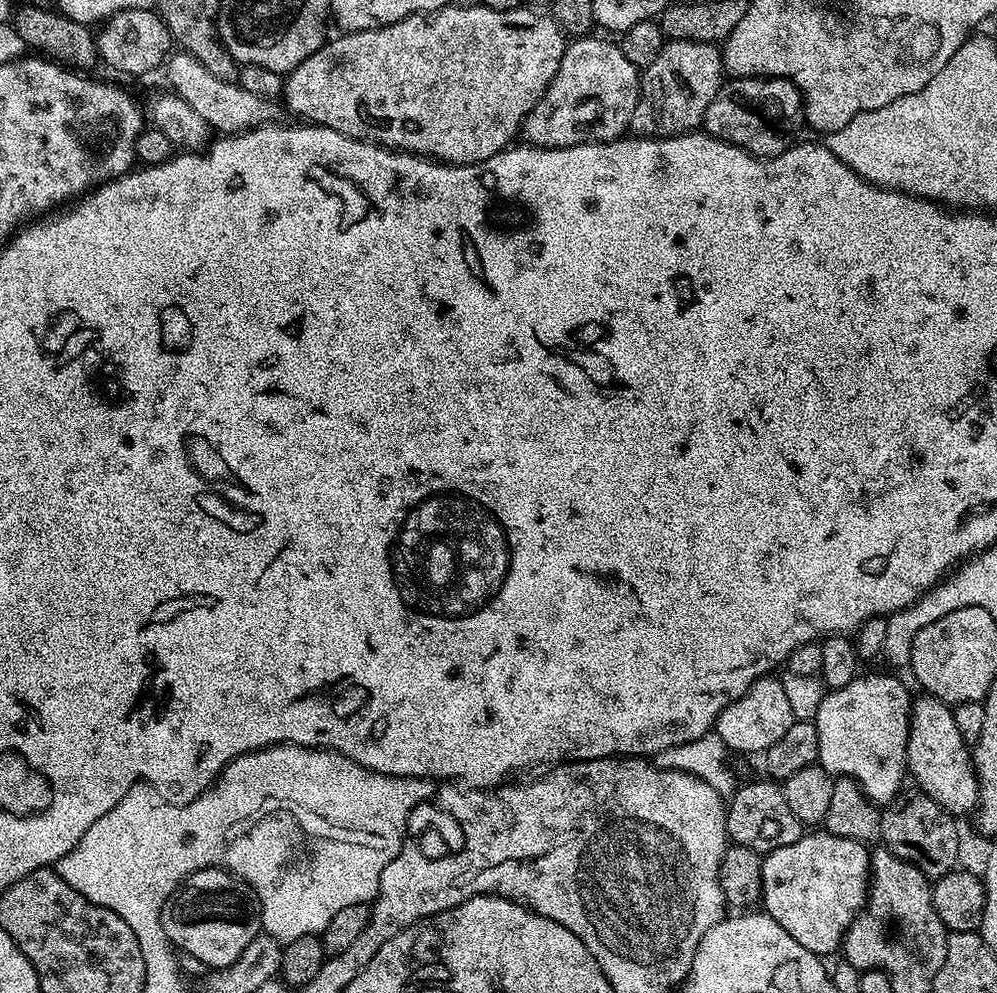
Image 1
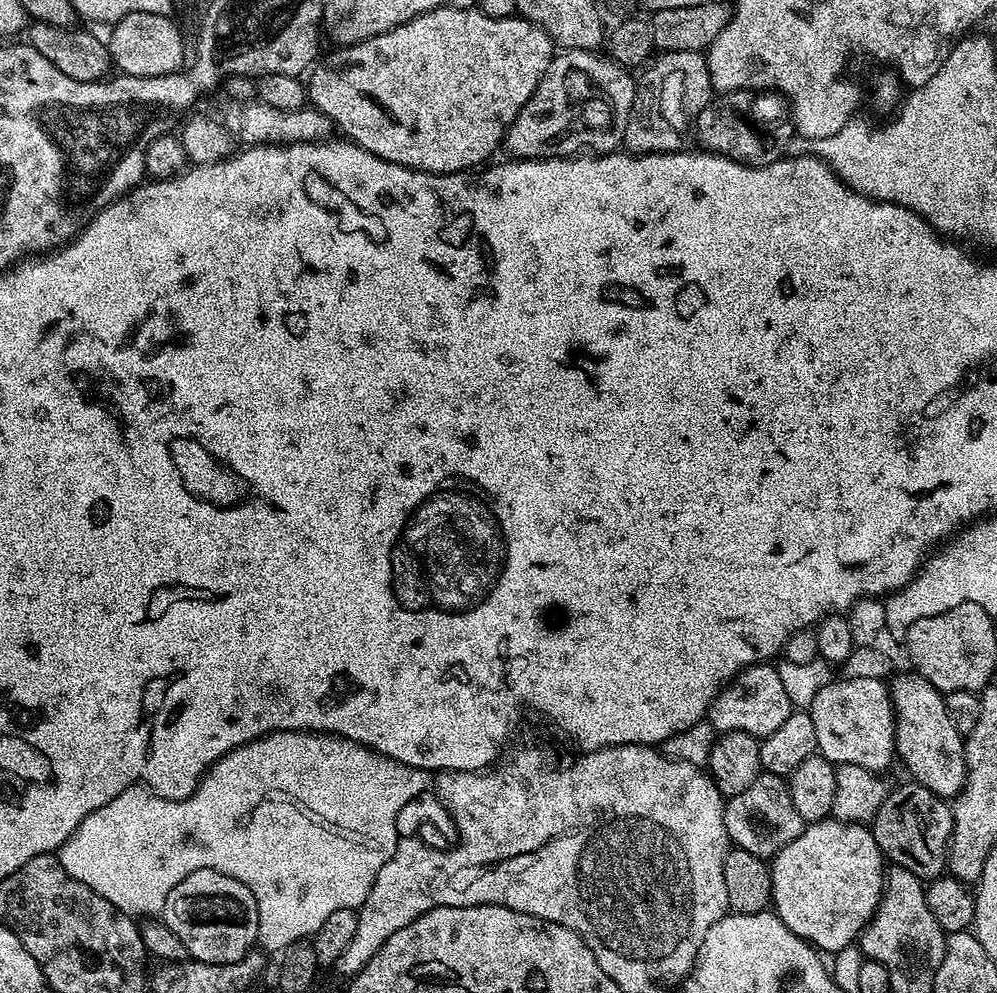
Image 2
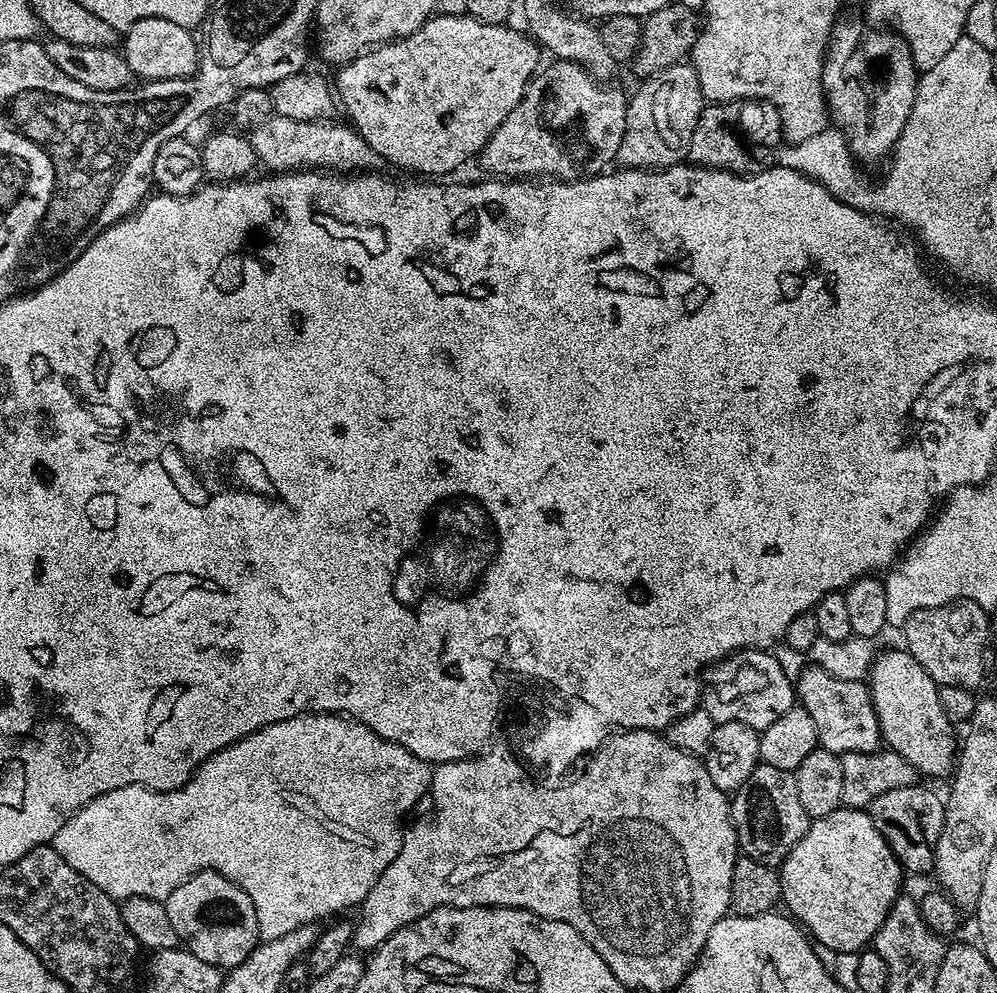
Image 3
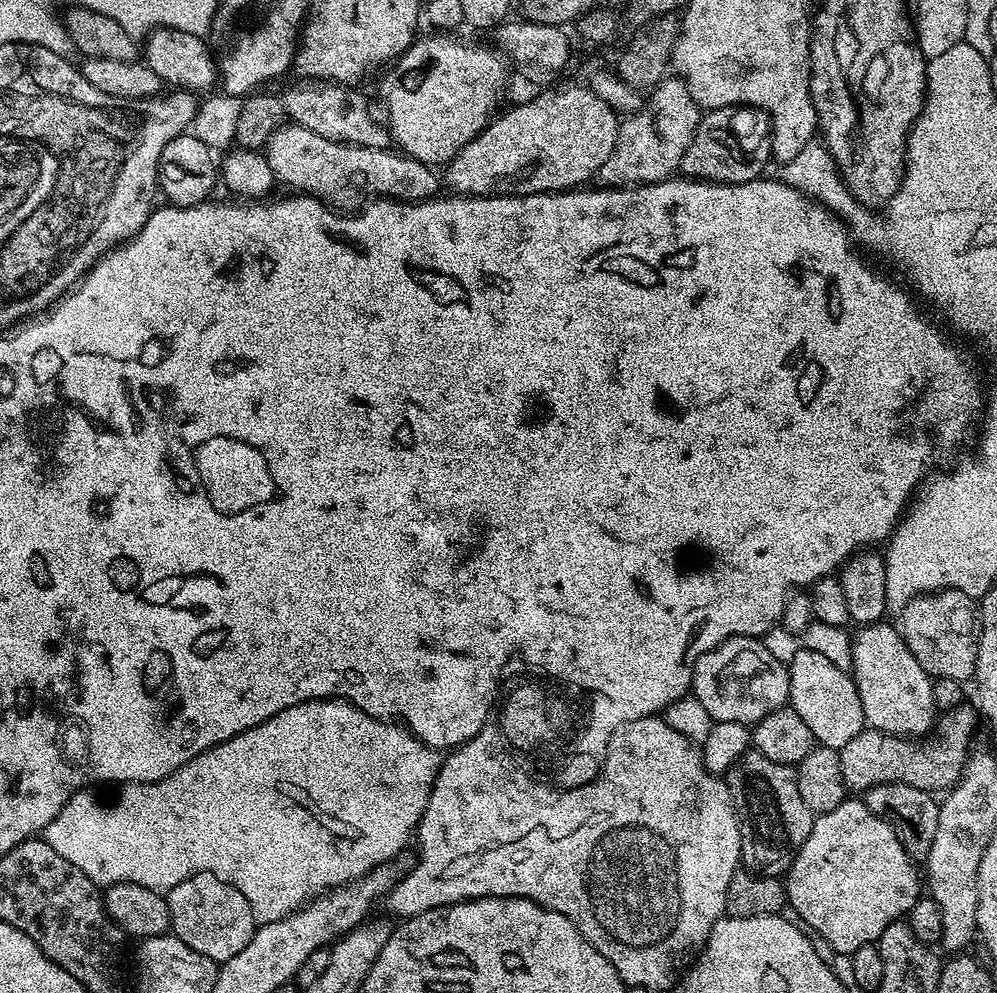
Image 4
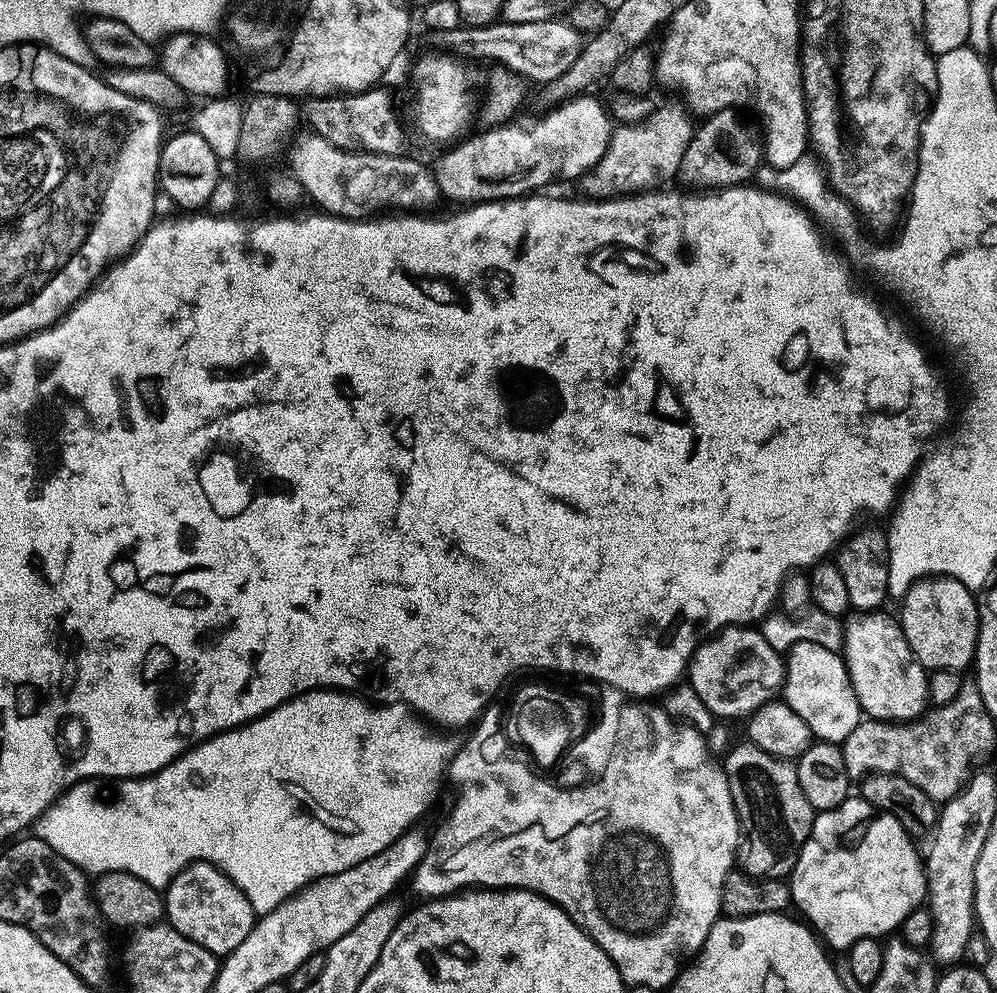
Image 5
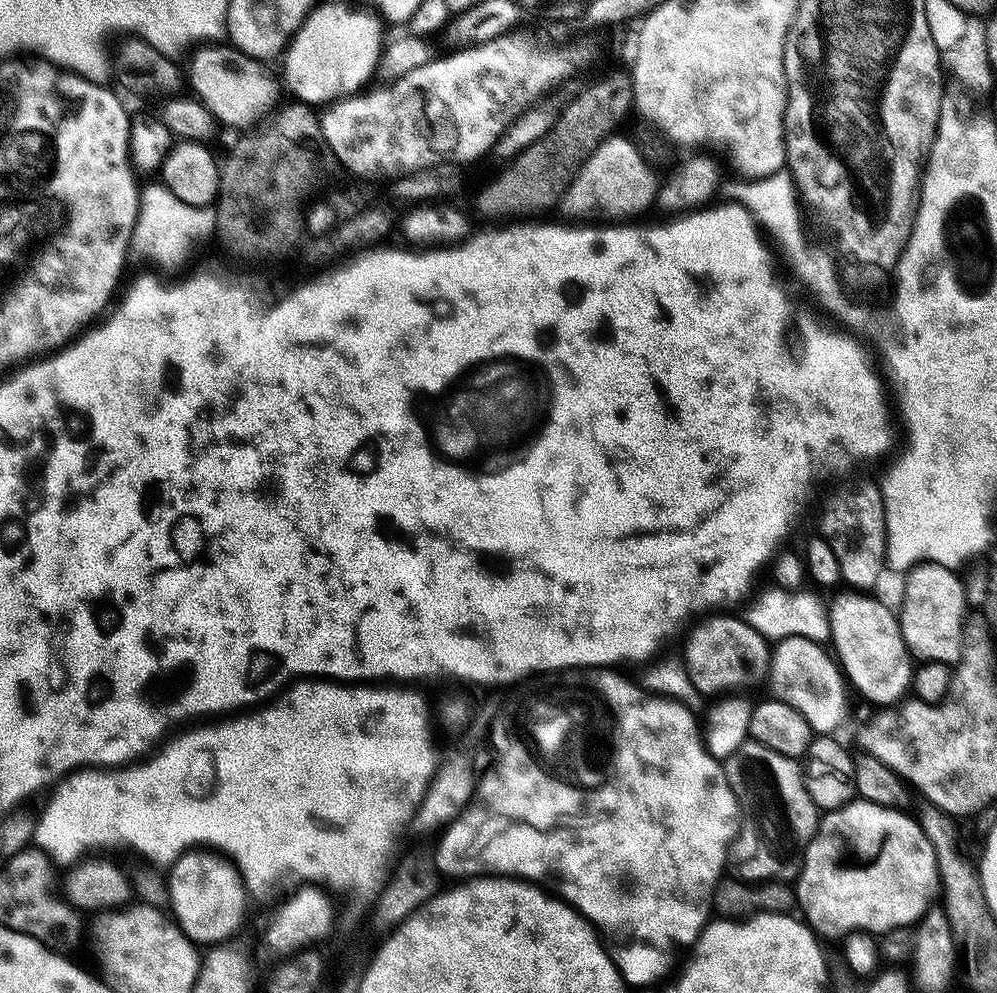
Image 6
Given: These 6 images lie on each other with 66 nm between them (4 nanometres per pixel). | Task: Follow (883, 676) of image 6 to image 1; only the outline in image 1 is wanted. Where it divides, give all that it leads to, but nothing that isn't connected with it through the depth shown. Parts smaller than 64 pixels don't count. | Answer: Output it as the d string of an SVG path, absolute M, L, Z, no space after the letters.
M927 694L917 695L912 702L907 771L911 779L912 776L916 779L915 787L934 798L934 802L938 802L945 812L960 818L963 812L971 813L975 809L980 787L972 769L970 745L958 731L952 708Z

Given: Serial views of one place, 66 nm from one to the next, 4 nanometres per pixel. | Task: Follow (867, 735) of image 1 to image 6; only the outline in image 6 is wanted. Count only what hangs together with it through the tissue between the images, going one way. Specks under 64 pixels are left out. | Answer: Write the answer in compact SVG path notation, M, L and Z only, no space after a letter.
M806 637L779 641L772 654L767 683L772 696L780 692L780 700L794 706L810 722L813 733L836 734L848 716L849 685L835 655L823 643Z

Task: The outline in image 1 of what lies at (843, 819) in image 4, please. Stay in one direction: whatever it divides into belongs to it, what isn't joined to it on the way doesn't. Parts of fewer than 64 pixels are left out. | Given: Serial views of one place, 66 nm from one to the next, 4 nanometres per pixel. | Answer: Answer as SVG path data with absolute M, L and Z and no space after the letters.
M827 830L809 832L809 836L801 834L798 842L763 857L762 908L798 946L828 958L843 945L848 927L868 899L870 848L865 841L835 836Z

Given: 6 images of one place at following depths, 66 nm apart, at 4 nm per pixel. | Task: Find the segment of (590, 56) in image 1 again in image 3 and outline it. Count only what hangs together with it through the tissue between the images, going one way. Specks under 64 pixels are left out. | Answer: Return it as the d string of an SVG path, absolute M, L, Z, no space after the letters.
M553 59L551 63L549 68L544 66L537 71L528 83L528 90L518 102L518 106L514 106L514 110L510 110L510 114L506 114L506 122L502 122L502 126L498 126L498 130L494 130L490 142L486 142L486 146L480 151L478 164L488 171L485 173L496 178L559 178L561 181L567 182L583 180L586 176L599 176L611 165L608 163L616 160L618 146L622 146L622 134L626 134L626 110L628 109L626 96L623 96L618 89L612 88L616 86L609 86L607 83L596 80L581 64L557 59Z

